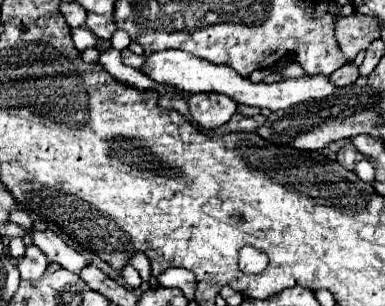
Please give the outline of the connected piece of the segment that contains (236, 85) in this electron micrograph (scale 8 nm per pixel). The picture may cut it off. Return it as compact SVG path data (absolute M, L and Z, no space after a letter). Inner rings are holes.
M159 51L147 57L147 63L143 67L143 73L147 73L153 81L159 83L169 83L175 85L187 93L221 93L231 97L235 103L241 105L253 105L253 107L267 107L271 111L277 109L287 109L291 105L297 105L307 99L325 99L333 93L333 83L329 83L327 77L317 75L317 77L301 77L301 79L283 79L279 83L251 83L247 77L241 77L239 73L231 71L231 67L223 65L213 65L205 59L187 55L187 51Z

